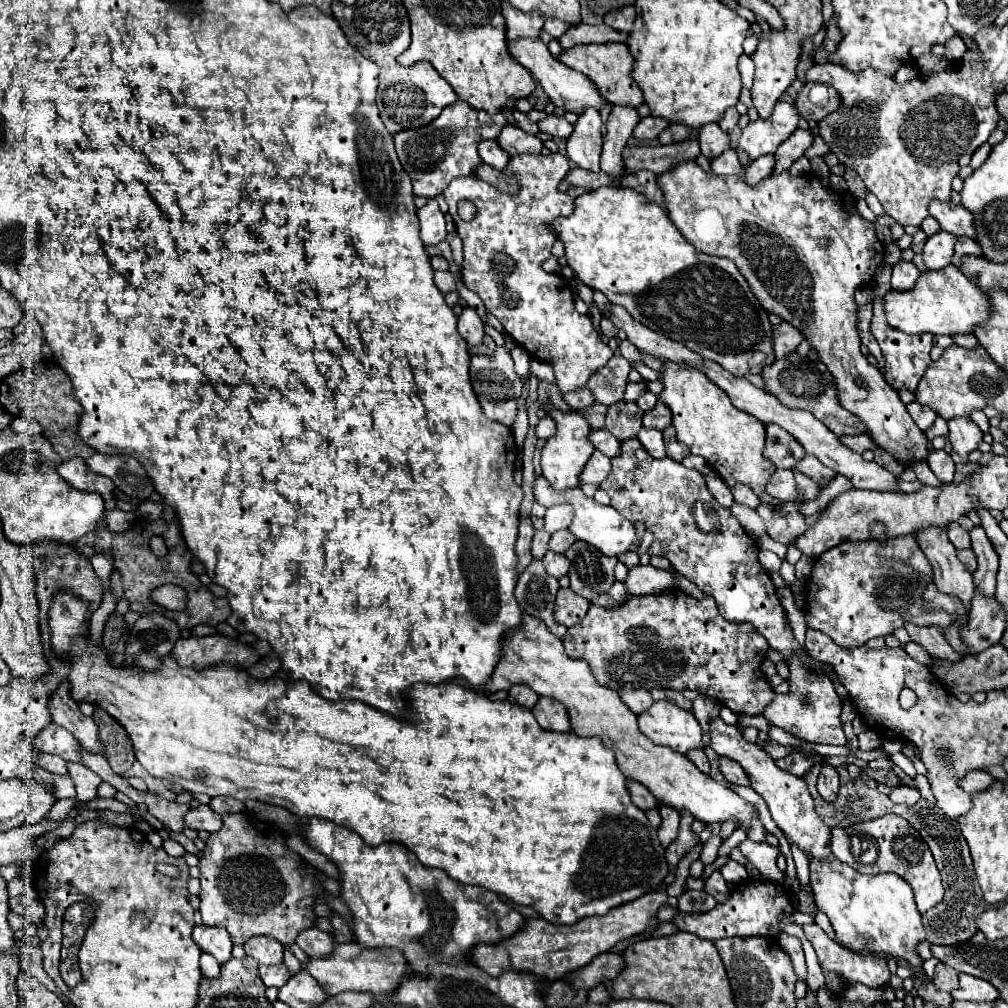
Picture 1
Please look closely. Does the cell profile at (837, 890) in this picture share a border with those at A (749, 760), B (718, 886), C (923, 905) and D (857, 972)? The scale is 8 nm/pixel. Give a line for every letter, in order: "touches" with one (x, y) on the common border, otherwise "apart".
A: touches (820, 860)
B: apart
C: touches (882, 873)
D: touches (846, 947)

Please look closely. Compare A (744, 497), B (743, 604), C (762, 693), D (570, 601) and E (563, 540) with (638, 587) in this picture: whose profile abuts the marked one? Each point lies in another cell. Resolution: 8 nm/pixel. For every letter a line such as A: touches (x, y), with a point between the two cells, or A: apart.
A: apart
B: touches (676, 571)
C: touches (654, 593)
D: apart
E: apart

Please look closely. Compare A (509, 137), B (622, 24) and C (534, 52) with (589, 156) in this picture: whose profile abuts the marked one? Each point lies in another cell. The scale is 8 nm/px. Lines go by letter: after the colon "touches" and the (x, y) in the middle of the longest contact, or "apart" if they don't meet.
A: apart
B: apart
C: touches (587, 109)

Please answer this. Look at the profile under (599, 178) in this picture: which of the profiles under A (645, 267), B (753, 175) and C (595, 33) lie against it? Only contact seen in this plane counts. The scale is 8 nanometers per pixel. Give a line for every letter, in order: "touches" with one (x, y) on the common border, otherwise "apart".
A: touches (599, 188)
B: apart
C: apart

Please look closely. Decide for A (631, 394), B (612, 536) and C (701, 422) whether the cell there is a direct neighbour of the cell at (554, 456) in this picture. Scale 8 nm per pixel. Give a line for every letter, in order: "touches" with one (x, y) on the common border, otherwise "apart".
A: apart
B: touches (553, 488)
C: apart

